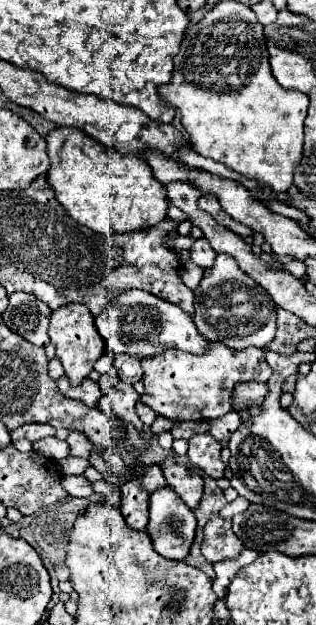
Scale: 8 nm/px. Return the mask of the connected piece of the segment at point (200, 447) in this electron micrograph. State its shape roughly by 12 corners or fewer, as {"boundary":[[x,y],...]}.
{"boundary":[[210,433],[192,435],[190,463],[220,479],[226,463],[222,445]]}

